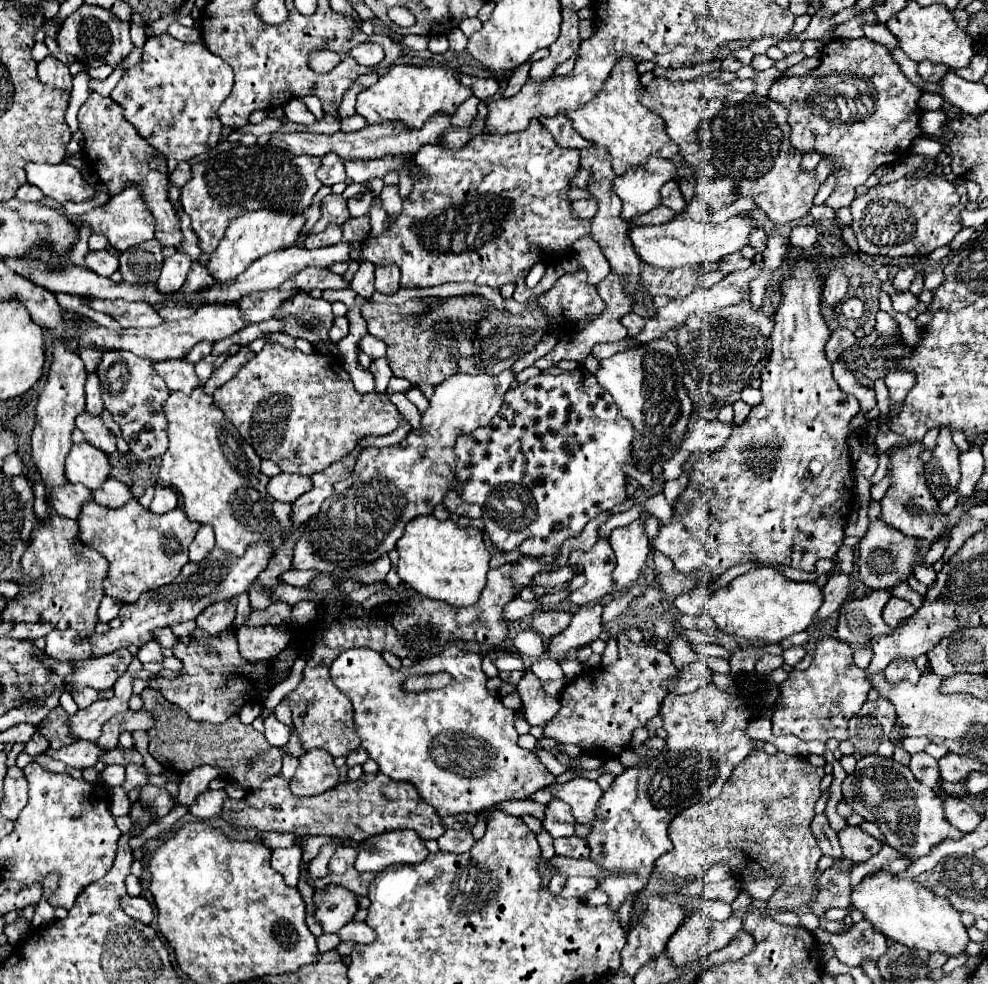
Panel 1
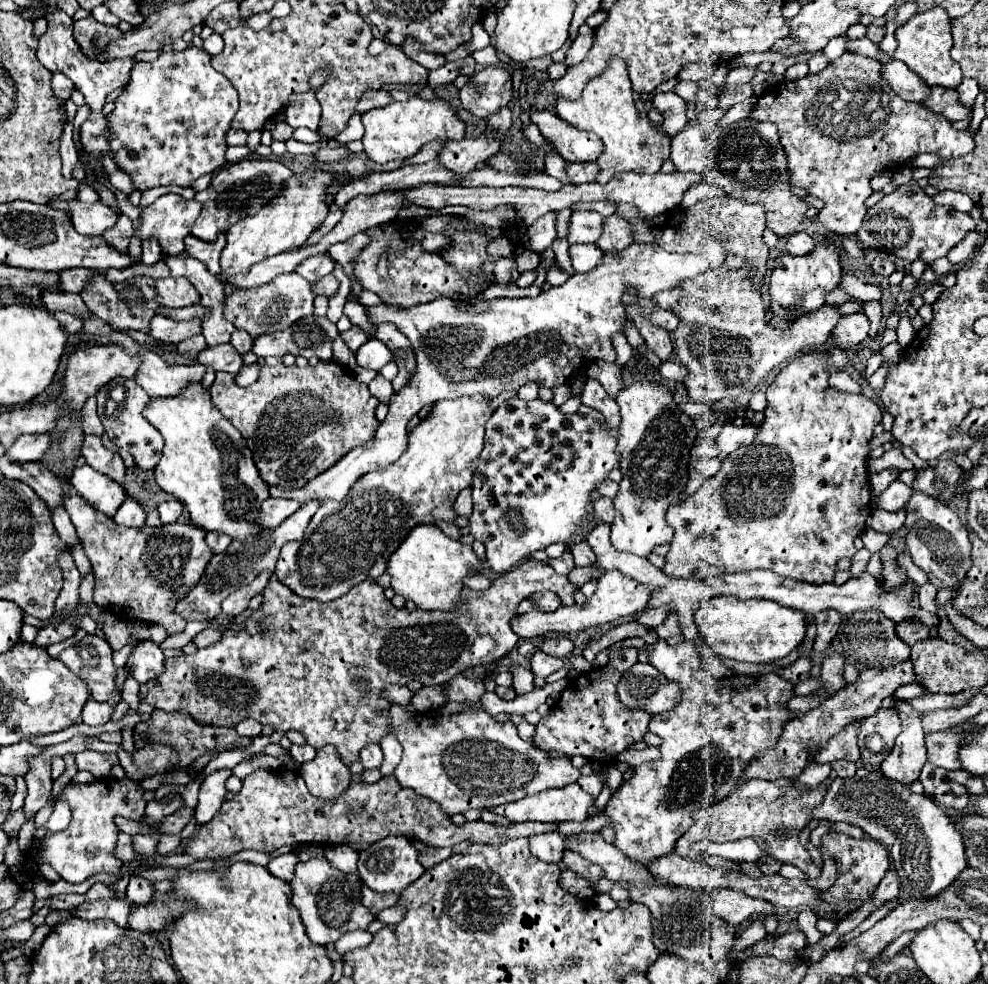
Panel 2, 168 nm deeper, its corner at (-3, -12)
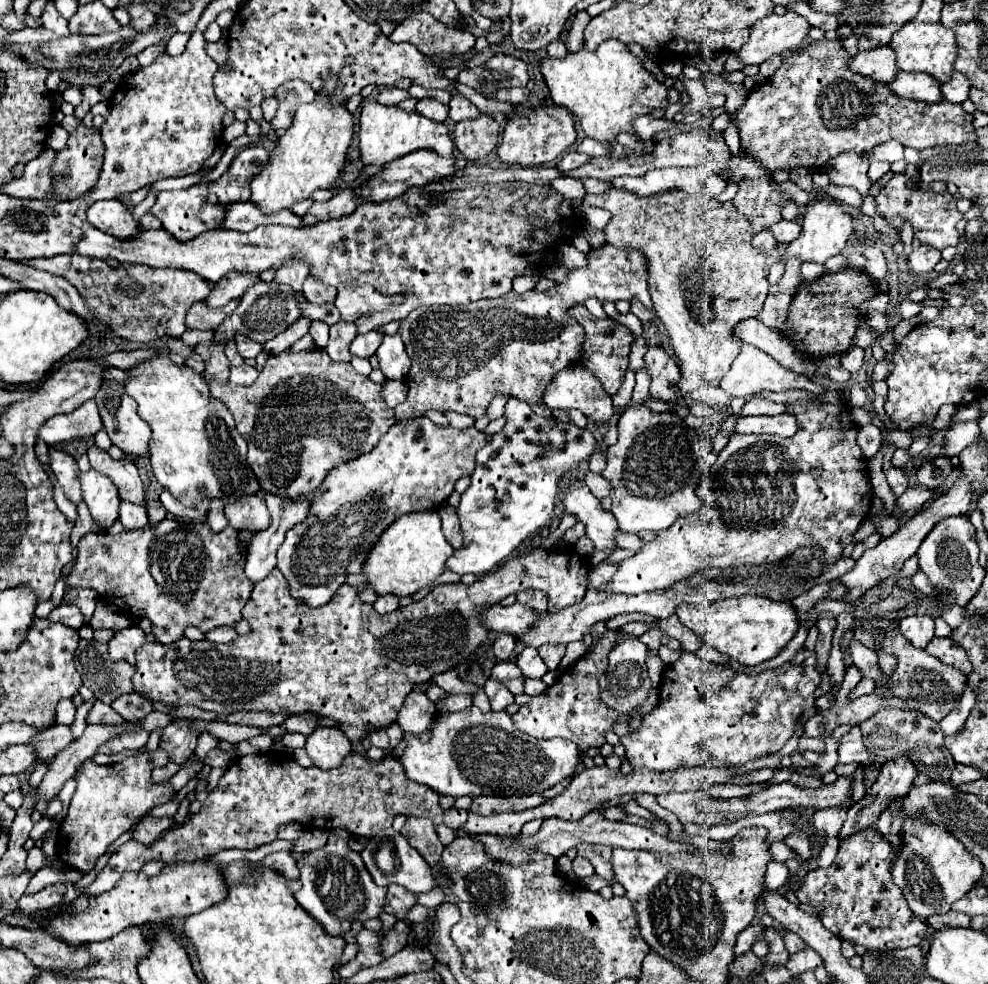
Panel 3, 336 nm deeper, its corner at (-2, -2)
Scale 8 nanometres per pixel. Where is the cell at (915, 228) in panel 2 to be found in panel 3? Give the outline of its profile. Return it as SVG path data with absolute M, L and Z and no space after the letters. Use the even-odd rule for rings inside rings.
M896 173L876 195L876 209L878 215L898 231L902 231L904 223L910 223L914 229L914 237L922 243L928 243L930 247L944 249L948 245L960 243L956 223L962 219L962 213L956 209L956 199L950 193L936 193L932 189L922 189L918 185L908 187L908 177L904 173Z

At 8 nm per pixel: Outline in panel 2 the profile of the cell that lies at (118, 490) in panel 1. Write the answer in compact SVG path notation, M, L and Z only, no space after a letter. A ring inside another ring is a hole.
M131 497L125 499L125 503L119 507L117 515L113 517L113 521L117 525L125 525L125 527L143 527L145 525L145 519L147 519L147 513Z

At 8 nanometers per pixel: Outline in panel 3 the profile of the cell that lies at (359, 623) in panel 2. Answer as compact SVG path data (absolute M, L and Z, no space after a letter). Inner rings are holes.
M534 549L532 553L510 557L500 569L480 577L474 585L436 585L422 601L398 607L398 611L388 615L376 613L370 603L360 599L360 591L348 583L344 583L324 607L314 609L306 603L296 603L288 591L284 575L278 569L272 569L264 581L254 585L254 591L244 605L242 617L250 623L246 635L238 635L238 639L230 643L212 643L206 639L190 641L186 637L172 645L144 643L136 653L136 673L132 677L134 691L164 705L196 705L214 711L216 715L230 715L236 711L286 711L288 715L312 713L336 721L336 727L344 731L352 743L360 743L366 733L384 729L396 721L404 697L418 683L430 681L434 675L456 667L484 645L488 629L482 623L482 615L504 597L524 589L540 589L552 599L552 611L560 611L584 599L588 560L576 551L570 551L570 555L564 551L550 552L552 550Z

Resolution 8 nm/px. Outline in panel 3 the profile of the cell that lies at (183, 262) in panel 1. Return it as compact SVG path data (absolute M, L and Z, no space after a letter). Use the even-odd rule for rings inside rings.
M56 255L50 259L32 259L36 269L68 279L86 299L88 309L112 327L118 337L152 343L166 335L180 337L186 331L184 313L190 303L204 301L210 295L210 285L196 273L176 269L152 269L146 265L108 267L102 259L82 255Z

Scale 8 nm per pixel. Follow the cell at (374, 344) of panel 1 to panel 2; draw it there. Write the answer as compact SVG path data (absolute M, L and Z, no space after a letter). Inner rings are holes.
M369 339L365 345L361 345L357 349L357 363L365 369L373 369L379 371L383 365L387 365L391 361L389 357L389 349L385 349L385 345L381 345L381 341L377 339Z

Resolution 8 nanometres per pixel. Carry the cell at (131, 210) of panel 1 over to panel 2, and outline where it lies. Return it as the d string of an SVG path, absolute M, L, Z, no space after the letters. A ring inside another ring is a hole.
M161 195L153 205L141 211L141 227L139 235L157 237L165 255L179 255L183 247L183 239L191 233L193 223L199 215L199 205L195 199L187 201L181 195Z

